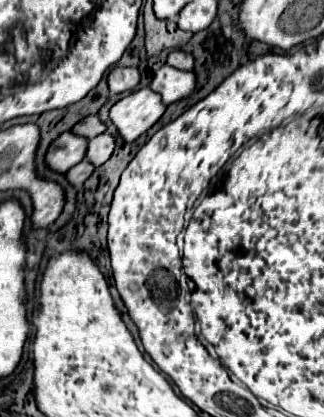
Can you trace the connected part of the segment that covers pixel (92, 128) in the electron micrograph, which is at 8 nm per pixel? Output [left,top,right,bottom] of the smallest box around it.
[72,116,106,138]

